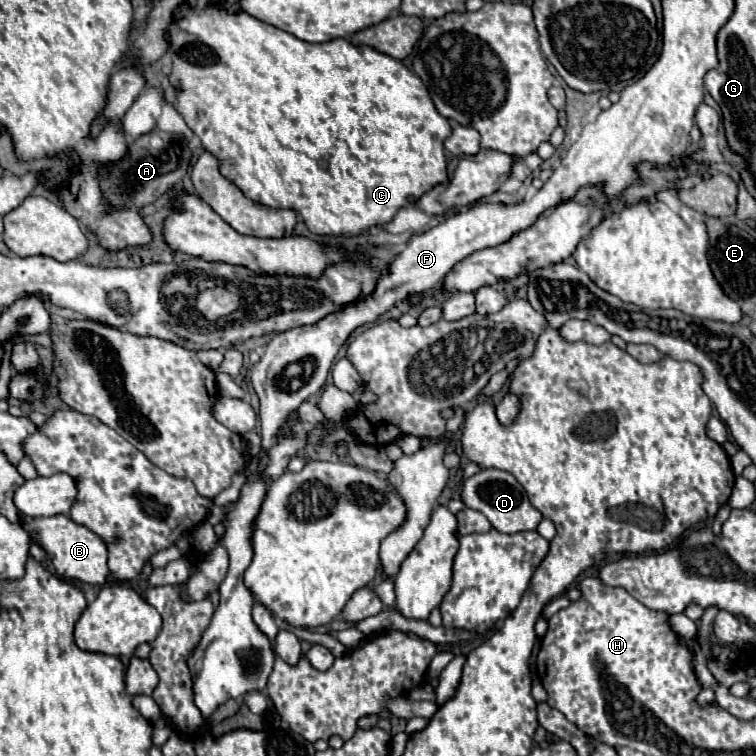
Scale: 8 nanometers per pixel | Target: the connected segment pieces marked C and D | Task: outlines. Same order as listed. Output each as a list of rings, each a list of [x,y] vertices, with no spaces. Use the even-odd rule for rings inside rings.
[[[187,4],[179,8],[177,20],[169,28],[169,42],[173,52],[173,66],[169,74],[171,86],[179,90],[175,96],[175,110],[185,118],[187,126],[201,138],[203,148],[211,154],[215,154],[221,162],[221,172],[225,178],[237,184],[237,188],[251,200],[265,204],[269,208],[289,208],[295,210],[311,234],[319,236],[359,236],[365,234],[365,230],[387,224],[393,220],[397,210],[403,206],[415,204],[429,188],[435,184],[441,184],[447,180],[447,156],[443,150],[443,140],[451,134],[449,120],[439,116],[437,108],[433,106],[433,100],[425,88],[425,84],[419,80],[419,76],[411,74],[403,62],[381,54],[369,46],[353,46],[351,42],[343,38],[335,38],[323,44],[309,44],[299,38],[295,38],[289,32],[283,32],[271,24],[265,24],[245,12],[233,14],[225,12],[215,4],[205,6],[201,12],[195,12]],[[321,158],[331,160],[331,170],[323,170],[319,166]]]
[[[481,470],[477,474],[473,474],[471,478],[465,480],[463,484],[463,492],[461,492],[461,500],[467,508],[479,510],[481,514],[487,516],[487,520],[491,522],[491,526],[503,534],[515,534],[515,532],[525,532],[525,530],[535,530],[539,526],[539,522],[543,520],[541,512],[535,510],[531,506],[531,502],[527,500],[527,494],[523,492],[523,486],[509,474],[503,470]]]

